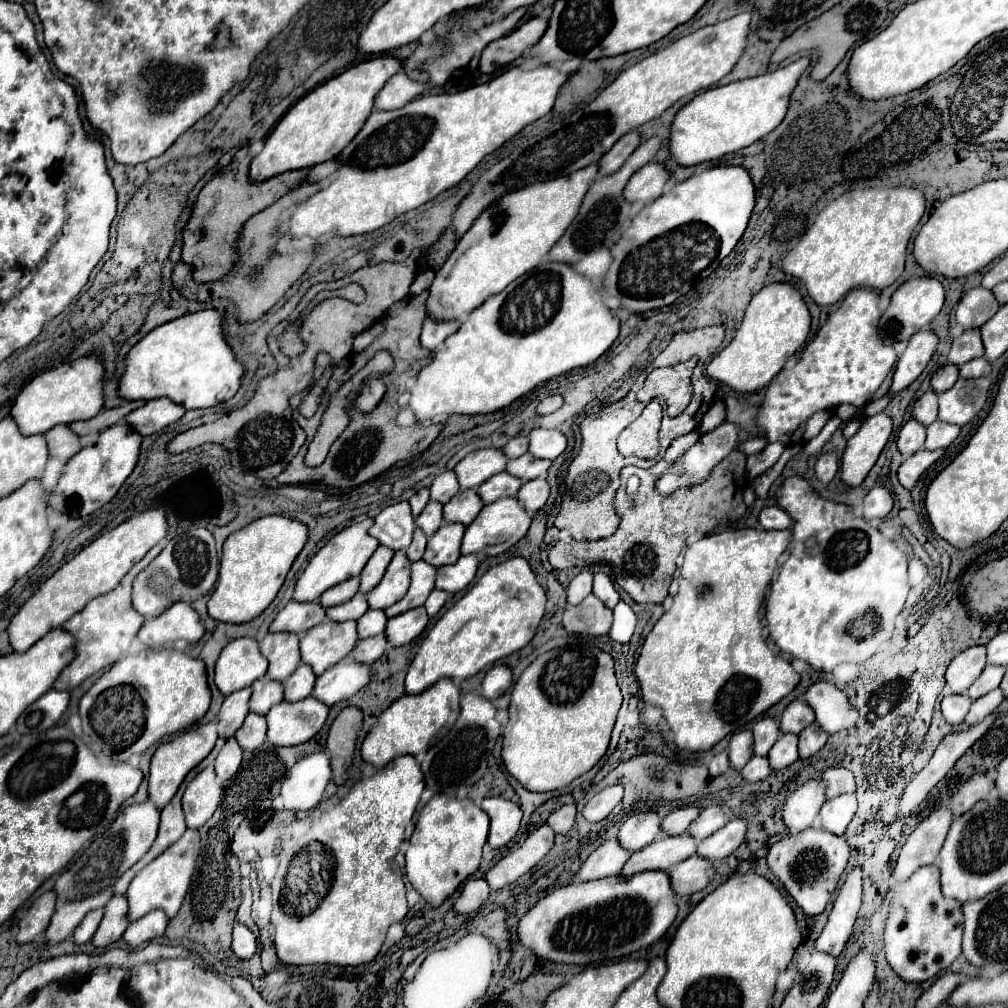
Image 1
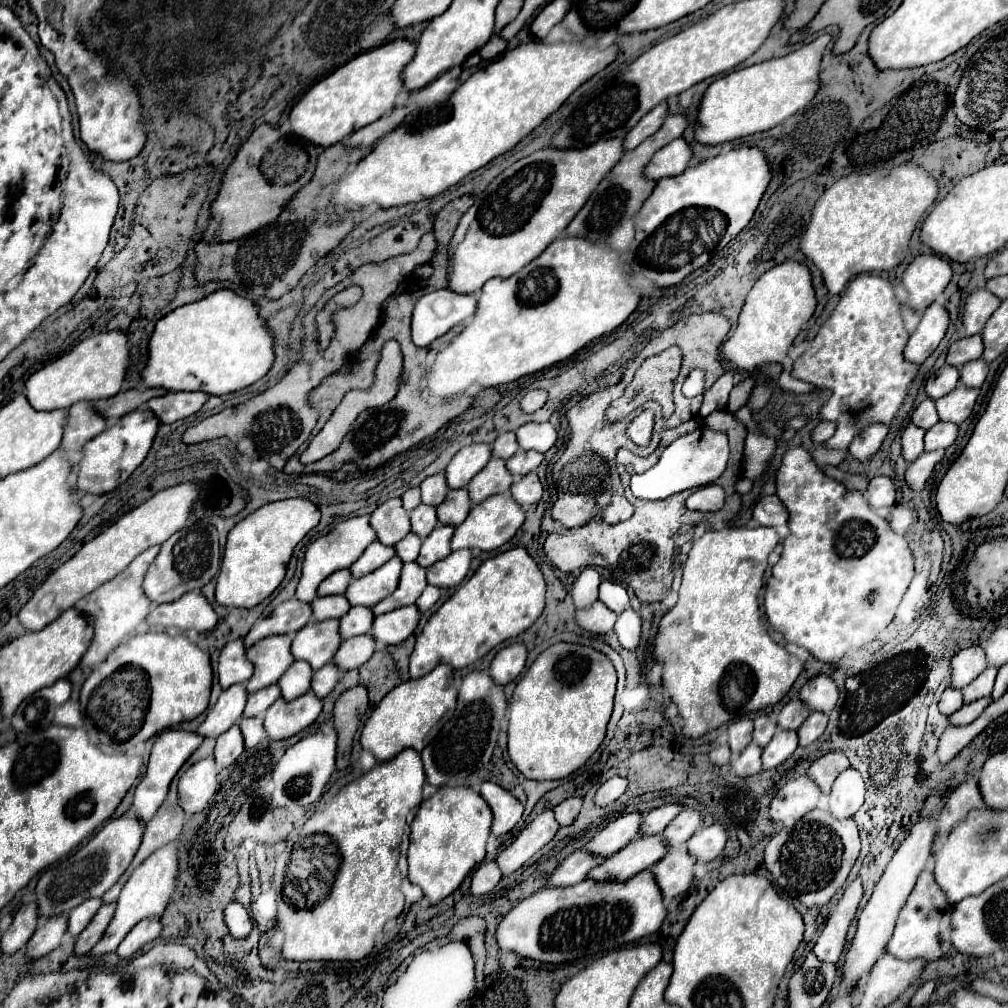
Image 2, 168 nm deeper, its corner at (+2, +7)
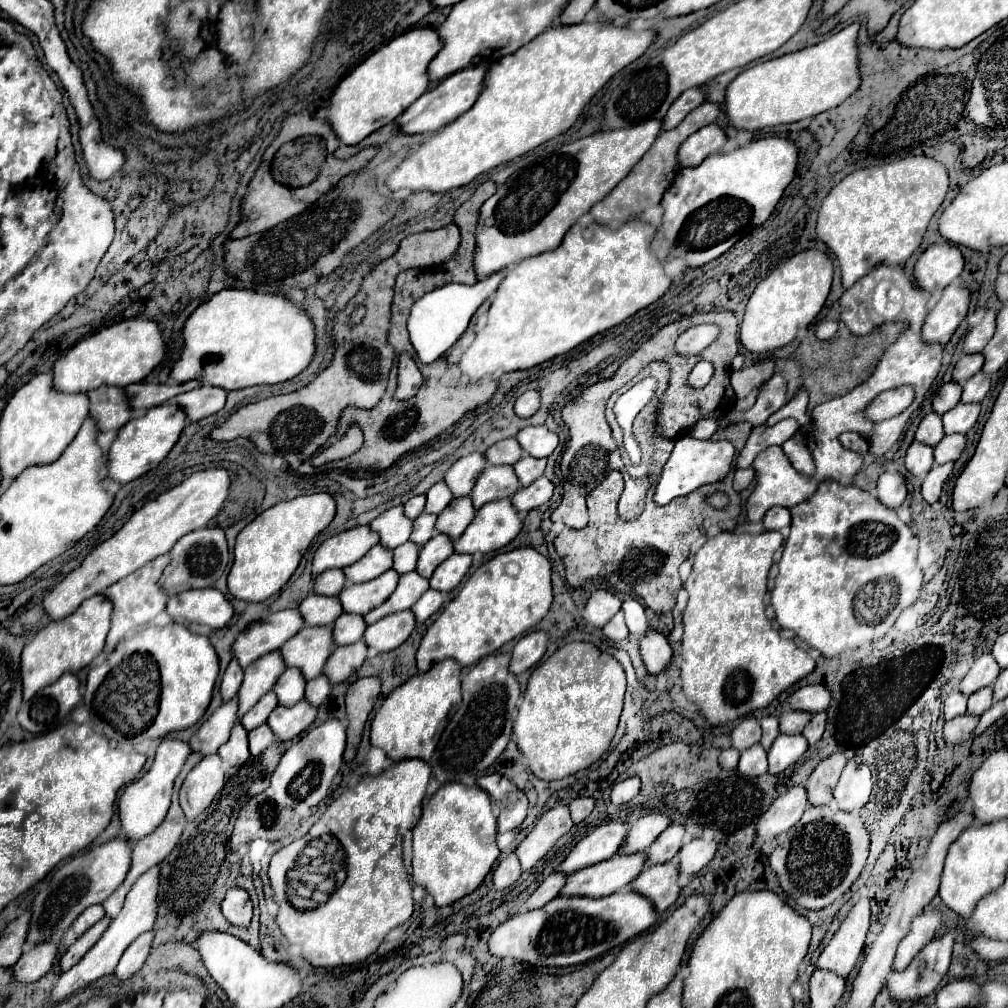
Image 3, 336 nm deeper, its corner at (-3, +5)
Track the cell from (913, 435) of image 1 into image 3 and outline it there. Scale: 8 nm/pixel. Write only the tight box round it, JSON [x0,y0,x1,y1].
[905,442,933,478]

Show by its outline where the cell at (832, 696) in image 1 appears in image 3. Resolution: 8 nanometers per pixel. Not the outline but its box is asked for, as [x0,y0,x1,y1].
[787,684,831,714]

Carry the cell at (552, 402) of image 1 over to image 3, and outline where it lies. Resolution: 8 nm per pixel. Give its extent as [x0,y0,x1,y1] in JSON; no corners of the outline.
[515,390,539,418]

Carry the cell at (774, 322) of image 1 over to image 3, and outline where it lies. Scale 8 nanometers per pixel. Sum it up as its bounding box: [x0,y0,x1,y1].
[741,248,833,354]

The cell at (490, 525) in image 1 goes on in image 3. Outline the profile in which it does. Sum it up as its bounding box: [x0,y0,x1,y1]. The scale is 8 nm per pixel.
[453,498,523,554]

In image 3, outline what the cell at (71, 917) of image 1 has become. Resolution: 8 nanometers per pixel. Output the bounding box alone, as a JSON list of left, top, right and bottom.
[11,942,57,984]

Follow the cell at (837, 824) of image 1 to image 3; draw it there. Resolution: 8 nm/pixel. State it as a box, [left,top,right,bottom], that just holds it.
[833,760,871,812]

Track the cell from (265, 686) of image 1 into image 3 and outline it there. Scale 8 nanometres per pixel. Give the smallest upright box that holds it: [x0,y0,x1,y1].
[241,692,277,732]

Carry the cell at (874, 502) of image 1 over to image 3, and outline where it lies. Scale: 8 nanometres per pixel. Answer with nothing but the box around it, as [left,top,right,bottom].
[877,472,907,508]

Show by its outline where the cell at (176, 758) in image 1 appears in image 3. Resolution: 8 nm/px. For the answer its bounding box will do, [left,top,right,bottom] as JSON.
[119,740,191,842]

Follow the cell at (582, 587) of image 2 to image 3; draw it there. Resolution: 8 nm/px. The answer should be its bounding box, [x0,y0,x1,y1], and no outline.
[583,590,621,628]

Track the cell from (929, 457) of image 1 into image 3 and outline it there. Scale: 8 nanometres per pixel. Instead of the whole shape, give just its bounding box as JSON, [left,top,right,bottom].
[923,462,953,504]

